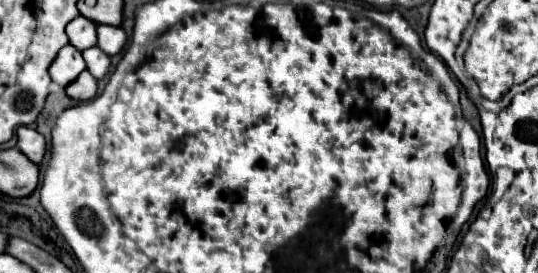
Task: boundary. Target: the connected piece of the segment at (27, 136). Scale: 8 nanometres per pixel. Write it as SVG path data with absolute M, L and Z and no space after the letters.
M20 127L18 129L18 149L32 161L32 163L40 163L46 151L46 141L44 137L30 129L30 127Z

